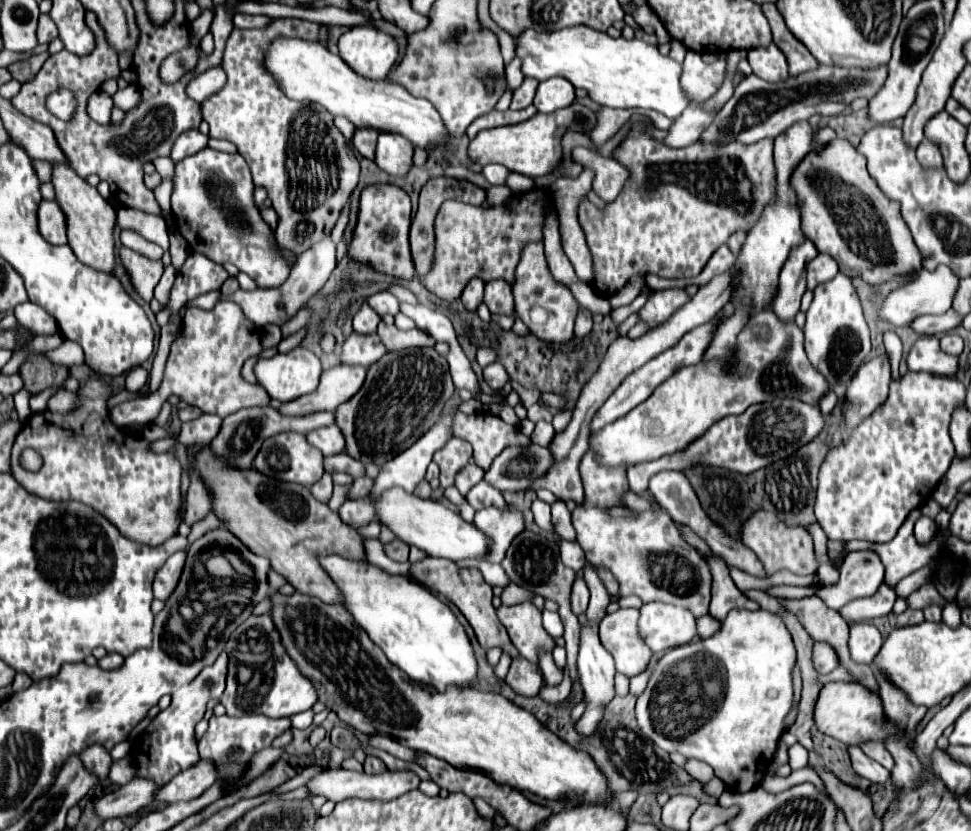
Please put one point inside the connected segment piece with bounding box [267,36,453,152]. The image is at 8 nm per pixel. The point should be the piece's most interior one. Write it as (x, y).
(306, 70)

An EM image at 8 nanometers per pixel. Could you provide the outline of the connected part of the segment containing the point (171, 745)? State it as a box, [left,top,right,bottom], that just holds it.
[131,652,227,786]

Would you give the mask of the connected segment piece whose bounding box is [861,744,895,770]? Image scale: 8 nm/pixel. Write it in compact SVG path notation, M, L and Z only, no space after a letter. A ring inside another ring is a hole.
M863 744L861 750L863 750L869 758L873 758L873 760L879 762L881 766L885 766L887 770L891 770L891 768L895 766L891 752L889 752L885 746L881 746L881 744Z

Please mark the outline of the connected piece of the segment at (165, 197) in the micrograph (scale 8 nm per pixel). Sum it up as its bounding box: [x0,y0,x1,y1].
[155,180,173,224]

